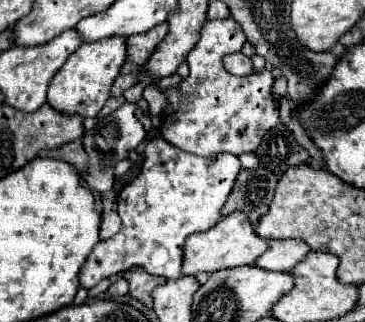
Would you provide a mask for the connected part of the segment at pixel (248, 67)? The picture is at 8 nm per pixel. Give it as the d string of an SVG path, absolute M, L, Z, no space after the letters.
M232 53L232 55L224 57L224 67L226 67L228 73L232 73L232 75L240 75L240 77L254 73L252 59L246 57L244 53Z

